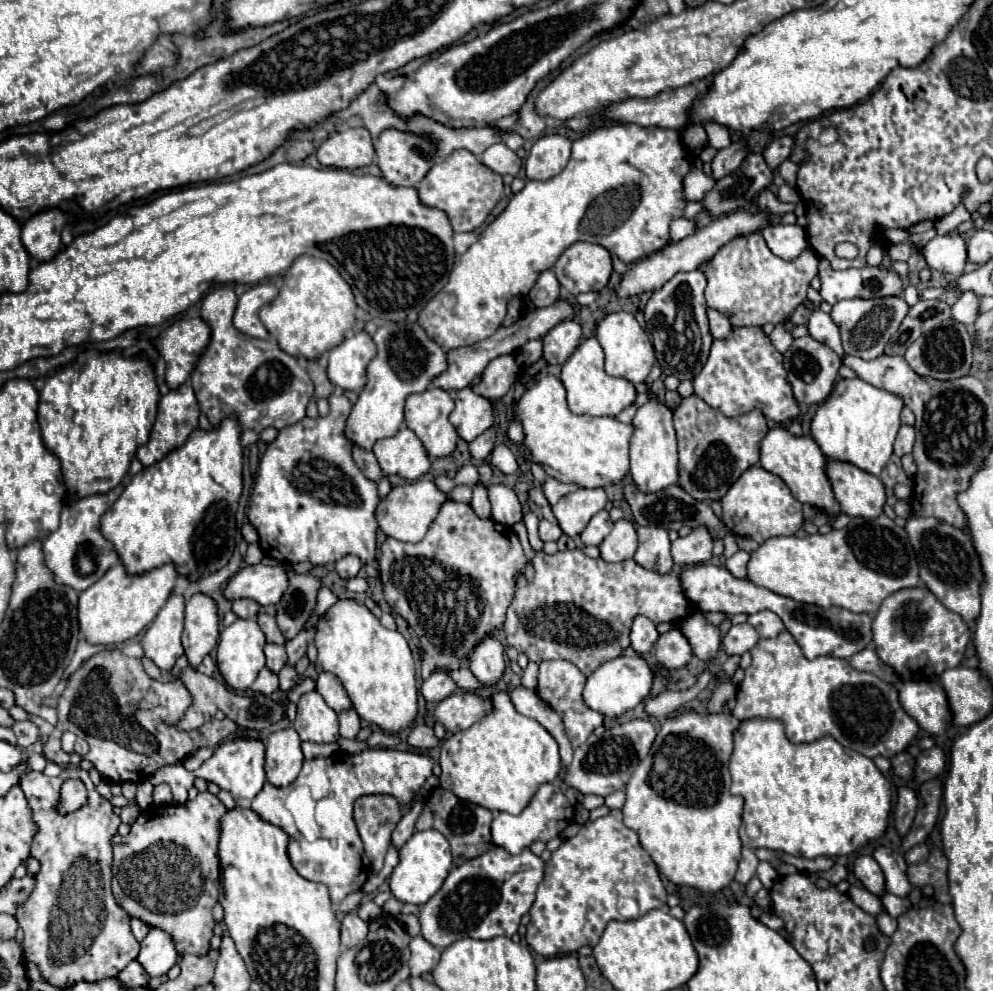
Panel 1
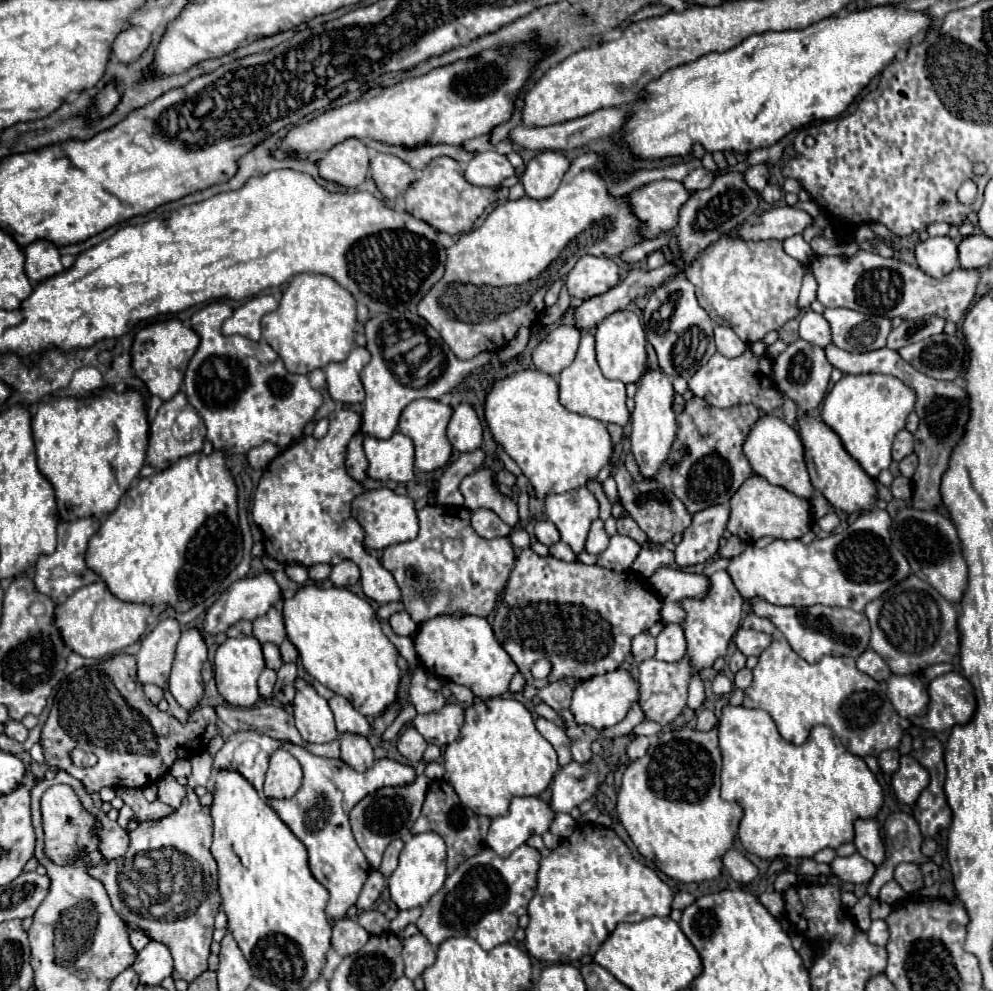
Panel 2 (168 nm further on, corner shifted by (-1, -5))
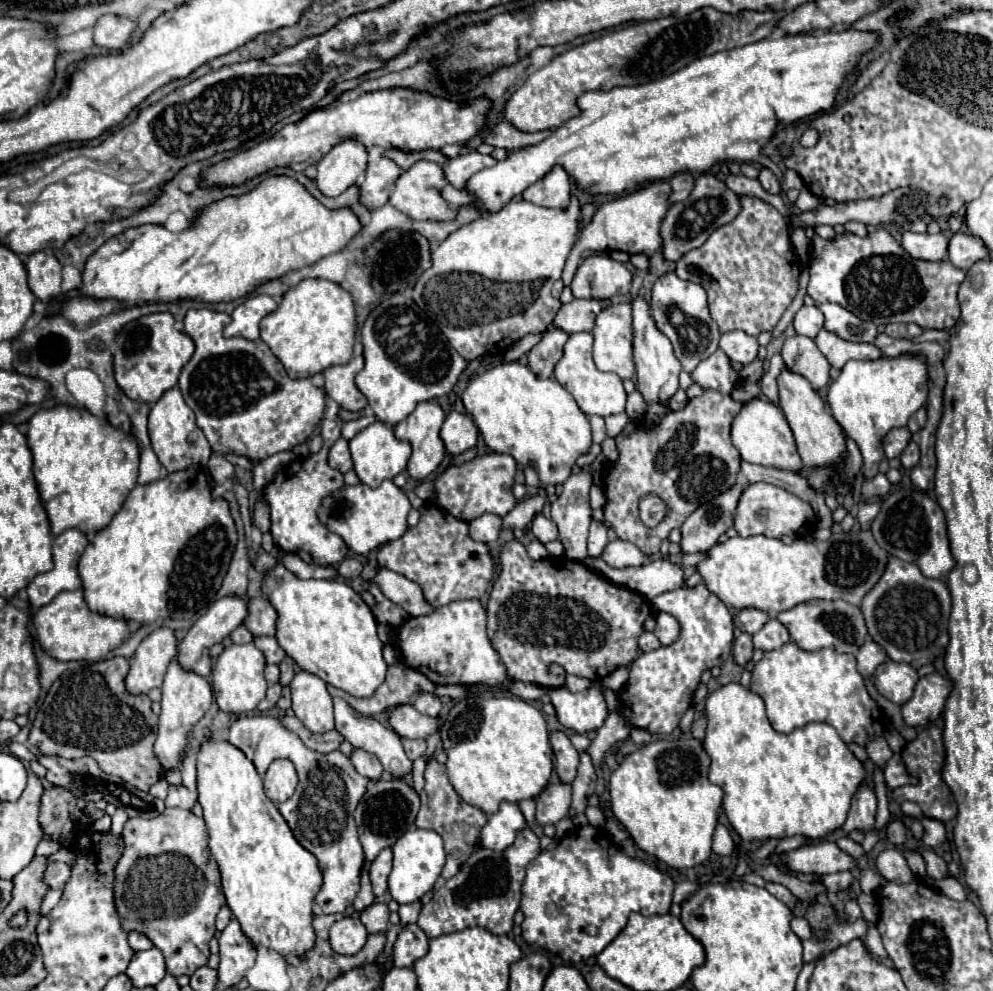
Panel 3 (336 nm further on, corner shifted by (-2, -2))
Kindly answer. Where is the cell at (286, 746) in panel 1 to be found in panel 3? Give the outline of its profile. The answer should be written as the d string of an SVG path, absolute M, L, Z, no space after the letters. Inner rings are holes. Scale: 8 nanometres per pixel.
M288 759L272 761L264 775L264 793L268 795L268 799L274 803L282 803L296 791L296 785L298 773L292 761Z

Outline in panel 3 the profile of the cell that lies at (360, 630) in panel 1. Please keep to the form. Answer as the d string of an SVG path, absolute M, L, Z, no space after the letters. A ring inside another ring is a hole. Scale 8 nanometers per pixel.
M278 563L272 571L266 573L262 591L268 595L268 601L278 611L278 625L276 625L276 639L280 647L308 673L320 677L322 681L358 697L370 699L376 689L384 683L388 665L382 655L384 643L378 639L376 633L376 619L364 599L344 581L338 579L298 579L290 573L282 563Z

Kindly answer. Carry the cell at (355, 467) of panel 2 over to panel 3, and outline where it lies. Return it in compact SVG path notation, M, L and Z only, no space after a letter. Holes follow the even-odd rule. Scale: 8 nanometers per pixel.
M338 439L328 455L328 463L338 469L340 473L346 473L352 469L352 457L350 457L350 449L348 449L348 441L346 439Z

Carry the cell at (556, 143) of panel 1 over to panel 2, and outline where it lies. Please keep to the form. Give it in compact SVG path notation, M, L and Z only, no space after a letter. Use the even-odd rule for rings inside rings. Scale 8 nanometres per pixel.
M541 152L527 164L527 170L521 176L525 194L533 200L545 200L553 196L567 168L569 160L561 152Z

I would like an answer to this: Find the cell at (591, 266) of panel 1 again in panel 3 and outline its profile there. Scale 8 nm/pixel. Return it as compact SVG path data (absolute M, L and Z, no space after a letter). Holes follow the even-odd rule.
M592 255L580 263L570 287L574 297L580 299L610 299L614 295L626 295L630 281L632 273L622 263L608 255Z

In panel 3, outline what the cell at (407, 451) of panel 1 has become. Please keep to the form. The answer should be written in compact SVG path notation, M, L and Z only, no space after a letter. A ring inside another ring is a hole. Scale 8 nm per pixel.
M374 421L366 429L362 429L354 439L350 439L350 453L354 461L354 471L360 477L360 481L370 487L378 487L384 479L394 479L398 473L406 469L412 447L408 441L396 439L396 435L392 433L392 427L380 421Z

